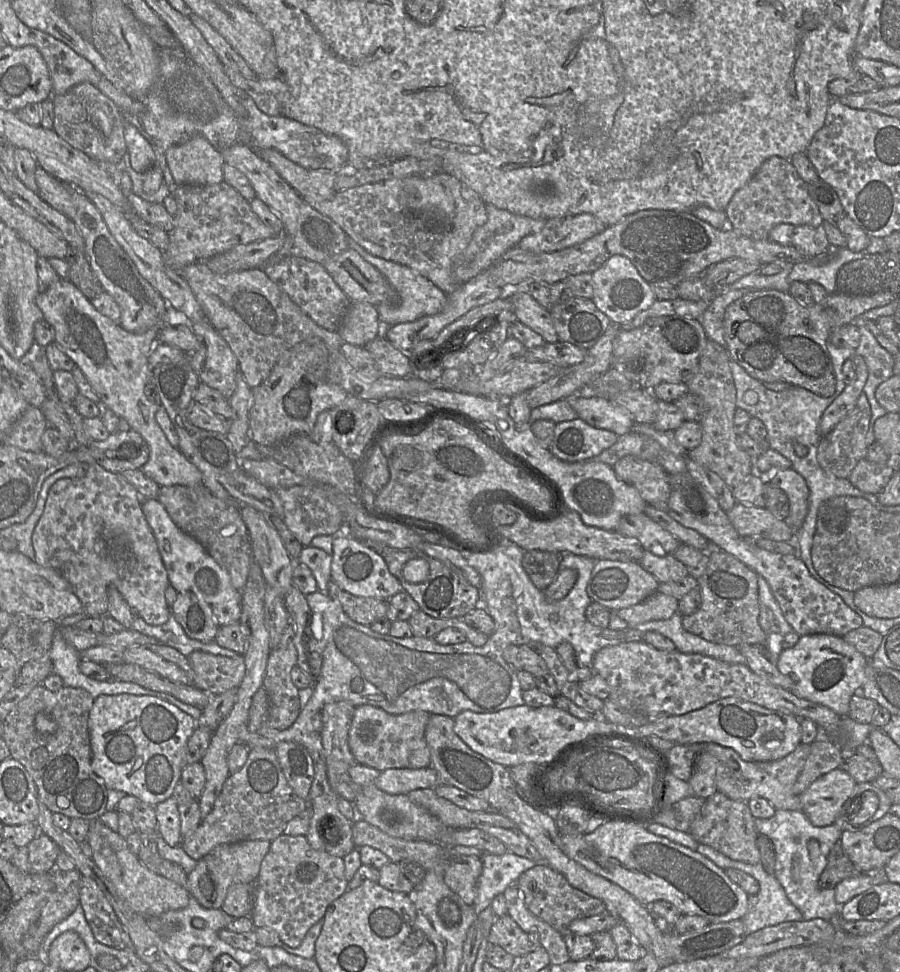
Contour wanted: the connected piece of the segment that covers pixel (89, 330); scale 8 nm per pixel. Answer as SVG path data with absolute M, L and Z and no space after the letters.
M59 279L49 287L42 289L36 297L36 304L42 311L44 319L55 330L54 342L83 371L105 408L112 410L119 418L126 420L131 429L139 433L143 438L149 448L149 458L140 470L160 487L202 484L202 474L199 469L169 443L155 420L155 414L162 404L154 382L152 390L148 391L146 387L149 356L155 344L158 343L157 336L161 327L150 328L142 333L126 331L120 326L120 323L113 322L97 311L90 300L68 279Z

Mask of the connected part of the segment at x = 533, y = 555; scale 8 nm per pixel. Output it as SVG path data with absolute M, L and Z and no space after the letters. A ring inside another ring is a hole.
M540 550L525 551L522 567L534 586L544 591L559 572L561 554Z

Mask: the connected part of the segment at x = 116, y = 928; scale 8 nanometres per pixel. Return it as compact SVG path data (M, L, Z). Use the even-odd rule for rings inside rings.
M82 876L79 901L98 942L118 950L134 948L111 904L93 879Z

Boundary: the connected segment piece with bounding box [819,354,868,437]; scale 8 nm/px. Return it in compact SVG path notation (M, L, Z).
M862 356L852 357L856 377L845 387L842 393L825 409L819 424L820 437L828 435L837 424L855 407L868 378L868 368Z

